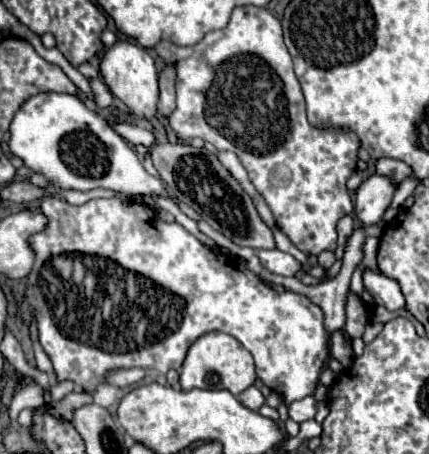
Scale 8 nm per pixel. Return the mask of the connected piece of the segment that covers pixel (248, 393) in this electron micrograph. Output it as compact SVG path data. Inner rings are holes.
M251 385L251 387L247 387L247 389L239 395L239 401L241 401L245 407L257 411L257 409L265 403L265 397L261 395L261 391L259 391L255 385Z

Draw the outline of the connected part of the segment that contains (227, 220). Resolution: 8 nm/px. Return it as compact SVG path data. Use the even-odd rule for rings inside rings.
M155 143L149 149L149 157L159 177L177 193L181 201L185 201L197 213L201 213L203 221L207 221L215 231L227 235L237 245L245 245L253 249L273 249L275 247L273 233L261 221L251 197L241 189L241 185L219 163L219 159L213 153L209 153L207 149L195 149L183 143Z

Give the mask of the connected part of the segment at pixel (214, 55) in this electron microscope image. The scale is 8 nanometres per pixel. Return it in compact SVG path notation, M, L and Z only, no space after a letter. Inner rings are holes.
M235 7L227 27L207 33L201 43L193 47L175 47L171 41L159 41L155 49L163 61L171 61L177 67L177 109L169 117L169 127L173 133L181 141L201 137L217 151L235 153L241 165L247 169L249 181L269 205L277 227L297 249L313 255L319 255L327 249L335 251L337 221L353 211L345 183L357 169L357 151L361 141L351 131L323 131L309 125L305 115L305 99L293 73L293 61L283 43L279 19L265 7ZM247 59L255 61L253 67L247 67Z

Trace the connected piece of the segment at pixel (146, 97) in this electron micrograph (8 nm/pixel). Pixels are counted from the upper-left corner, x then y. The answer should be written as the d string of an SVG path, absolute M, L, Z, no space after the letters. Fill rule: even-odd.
M117 41L103 51L99 73L109 87L109 91L121 99L129 111L139 119L155 119L157 115L157 101L159 101L159 87L157 87L157 69L153 57L147 53L145 47L131 43L131 41Z

